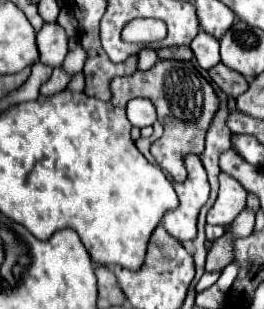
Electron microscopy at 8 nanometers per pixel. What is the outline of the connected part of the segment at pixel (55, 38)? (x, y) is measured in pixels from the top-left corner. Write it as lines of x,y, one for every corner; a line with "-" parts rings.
43,23
41,31
37,33
37,47
39,47
39,61
51,67
61,67
67,55
67,35
65,29
57,23

